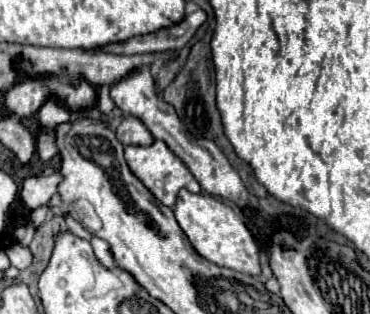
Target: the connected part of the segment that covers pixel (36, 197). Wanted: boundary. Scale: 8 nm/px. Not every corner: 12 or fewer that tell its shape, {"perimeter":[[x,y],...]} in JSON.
{"perimeter":[[63,175],[27,177],[21,199],[29,209],[47,205]]}

